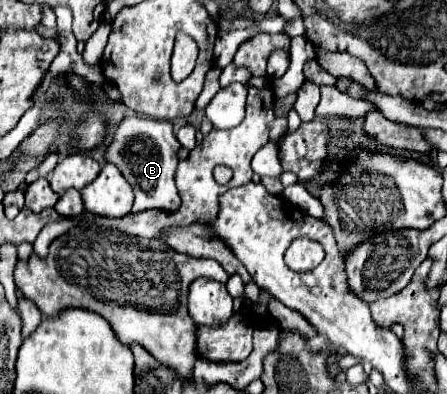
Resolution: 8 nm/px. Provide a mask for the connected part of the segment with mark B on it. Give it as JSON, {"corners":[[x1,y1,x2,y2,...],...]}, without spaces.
{"corners":[[132,116,126,118,118,128,114,142,106,150,106,160,116,164,124,178,132,184,134,188,134,212,144,212,144,210,166,210,174,212,180,206,180,196,174,184,174,172,178,166,178,152,180,144,172,132,172,124,166,120,154,120,154,118,140,118]]}

